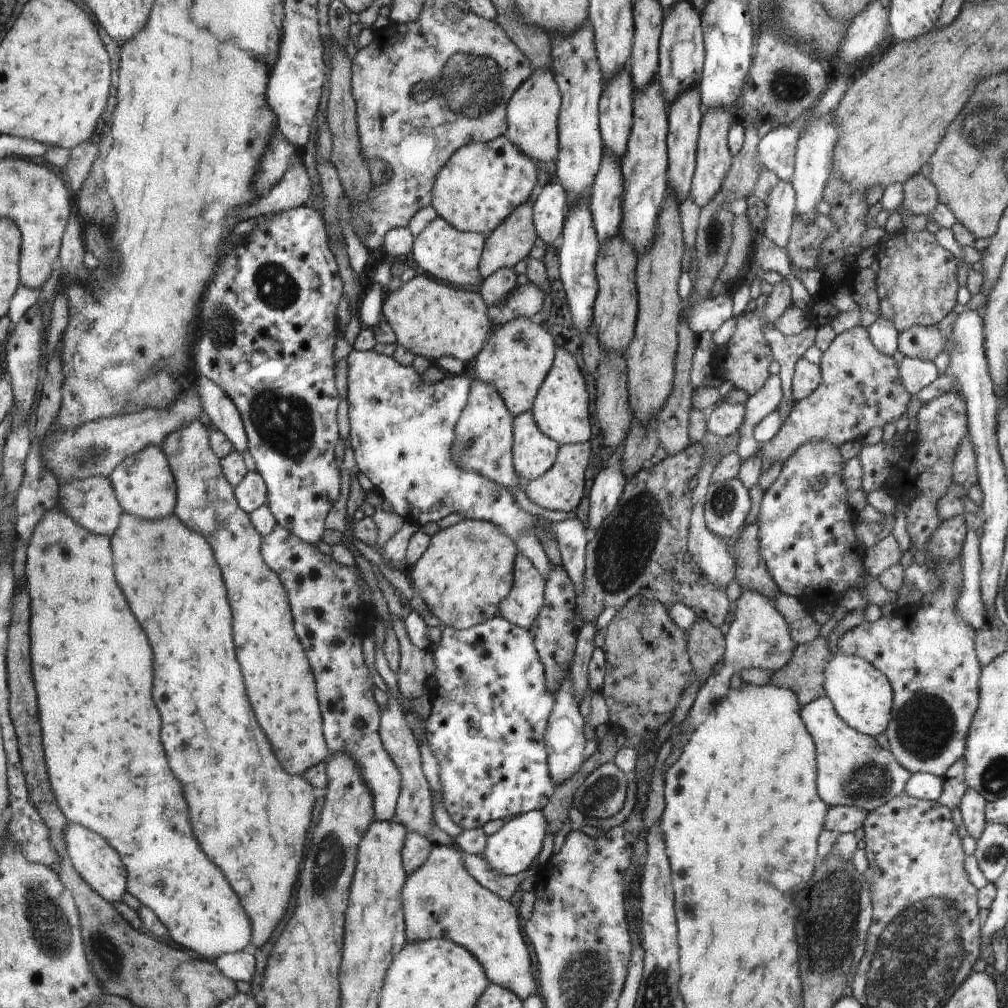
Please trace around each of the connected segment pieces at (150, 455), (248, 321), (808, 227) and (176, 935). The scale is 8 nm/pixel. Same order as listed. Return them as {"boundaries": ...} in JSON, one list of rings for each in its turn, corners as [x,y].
{"boundaries":[[[[151,445],[142,453],[128,458],[112,474],[111,479],[126,514],[148,521],[162,521],[176,513],[179,506],[179,484],[163,447]]],[[[313,206],[290,208],[266,218],[256,228],[250,230],[246,236],[246,242],[236,246],[228,256],[224,258],[224,266],[221,267],[220,276],[215,279],[212,290],[208,290],[208,298],[204,298],[204,306],[200,306],[200,334],[196,336],[196,354],[194,365],[200,375],[216,382],[233,400],[243,416],[243,424],[250,440],[248,451],[256,461],[256,470],[267,483],[268,505],[277,525],[287,532],[294,534],[302,542],[308,542],[310,546],[317,546],[322,540],[324,532],[324,518],[332,504],[340,496],[340,474],[334,460],[334,446],[338,444],[338,424],[336,424],[336,408],[338,408],[338,392],[334,386],[334,342],[336,342],[336,304],[342,296],[342,282],[338,276],[338,266],[334,260],[334,254],[330,254],[330,244],[326,238],[326,228],[322,222],[320,211]]],[[[818,214],[815,221],[805,223],[794,217],[785,251],[791,262],[803,269],[816,269],[821,242],[831,233],[834,223],[828,215]]],[[[61,509],[52,512],[44,518],[44,522],[38,526],[34,534],[33,545],[27,551],[27,585],[30,590],[32,604],[34,604],[34,620],[32,620],[32,640],[34,640],[34,662],[36,662],[36,682],[40,690],[40,710],[42,710],[42,722],[44,722],[44,738],[48,746],[48,767],[51,771],[51,782],[58,796],[60,807],[71,822],[78,822],[89,830],[103,835],[123,856],[124,863],[129,871],[128,891],[143,905],[152,908],[170,928],[172,939],[188,948],[204,959],[217,961],[229,953],[240,953],[250,944],[252,932],[248,914],[242,910],[236,890],[228,882],[226,874],[220,870],[216,862],[212,862],[206,852],[202,850],[200,842],[196,840],[192,816],[190,816],[190,804],[184,794],[184,784],[176,778],[172,772],[168,752],[162,742],[162,714],[154,700],[154,680],[156,680],[156,668],[154,668],[154,648],[148,640],[146,630],[138,622],[138,618],[132,612],[132,606],[118,584],[116,578],[116,562],[114,562],[114,544],[108,536],[95,534],[86,527],[81,526],[66,512]]]]}

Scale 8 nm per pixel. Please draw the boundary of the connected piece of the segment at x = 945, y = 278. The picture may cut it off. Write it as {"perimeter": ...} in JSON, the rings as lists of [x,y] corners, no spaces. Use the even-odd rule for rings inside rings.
{"perimeter":[[[922,232],[896,234],[879,245],[875,258],[879,262],[877,295],[879,314],[892,321],[901,333],[911,326],[934,326],[956,306],[958,260],[936,238]]]}

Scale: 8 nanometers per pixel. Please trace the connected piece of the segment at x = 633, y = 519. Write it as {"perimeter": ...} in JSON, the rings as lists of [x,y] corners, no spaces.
{"perimeter":[[[690,444],[682,452],[676,453],[672,456],[667,456],[658,464],[650,465],[648,464],[645,468],[639,470],[638,473],[634,473],[629,477],[626,476],[627,481],[624,487],[624,492],[620,496],[620,500],[616,503],[616,506],[612,509],[612,512],[602,519],[600,526],[595,530],[594,533],[590,534],[590,538],[587,544],[587,554],[586,554],[586,565],[584,569],[584,590],[579,598],[579,606],[576,606],[576,615],[581,618],[583,624],[586,621],[591,621],[596,619],[597,616],[609,606],[615,606],[619,609],[621,606],[624,606],[631,598],[641,596],[646,597],[650,600],[656,600],[663,603],[665,607],[670,607],[674,603],[685,604],[688,608],[691,608],[697,617],[705,618],[709,620],[715,627],[722,626],[728,612],[733,610],[733,605],[728,602],[728,597],[726,596],[726,587],[717,587],[715,584],[708,582],[708,579],[702,574],[700,568],[694,559],[690,556],[689,550],[687,549],[687,540],[689,537],[689,524],[691,521],[691,512],[692,512],[692,501],[691,501],[691,490],[688,487],[690,480],[696,476],[698,469],[701,466],[702,457],[704,454],[703,445]]]}

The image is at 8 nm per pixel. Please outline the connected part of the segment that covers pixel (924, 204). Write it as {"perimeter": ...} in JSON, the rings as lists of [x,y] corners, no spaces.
{"perimeter":[[[920,173],[903,182],[902,209],[906,208],[915,214],[927,216],[938,202],[940,202],[940,196],[935,184],[928,177]]]}

